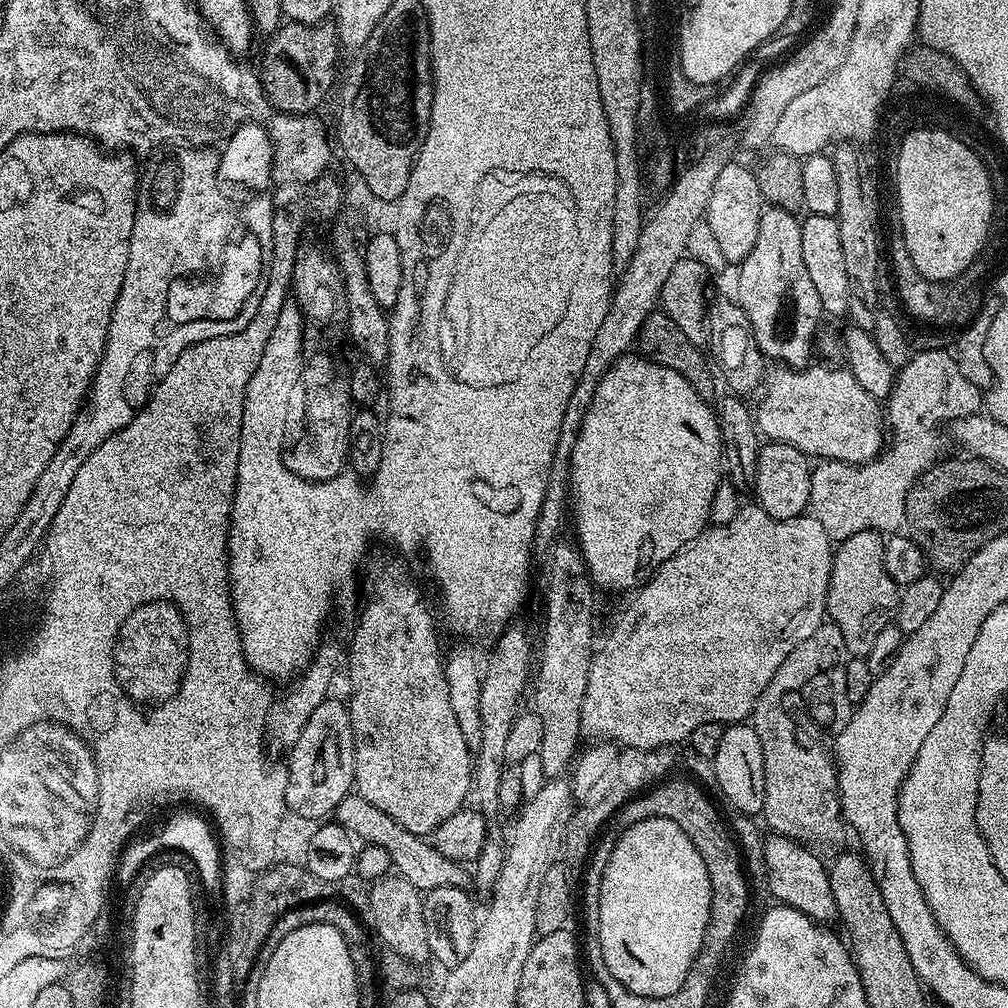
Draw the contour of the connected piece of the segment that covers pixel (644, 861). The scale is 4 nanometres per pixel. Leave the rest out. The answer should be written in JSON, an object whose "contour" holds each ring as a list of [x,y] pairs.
{"contour":[[[646,818],[646,822],[634,822],[617,835],[606,870],[599,873],[598,880],[598,926],[594,935],[600,939],[602,958],[606,958],[610,974],[639,996],[662,998],[677,992],[704,945],[708,929],[712,887],[704,856],[698,854],[678,822]]]}

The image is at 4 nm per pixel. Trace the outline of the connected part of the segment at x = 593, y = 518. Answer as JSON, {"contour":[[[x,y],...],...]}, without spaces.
{"contour":[[[640,354],[632,355],[621,356],[612,368],[606,370],[602,382],[598,382],[598,388],[594,390],[594,400],[590,402],[590,410],[586,410],[586,418],[582,418],[580,433],[574,442],[572,463],[568,465],[570,524],[576,527],[574,540],[587,568],[588,579],[597,589],[605,588],[608,592],[624,592],[627,588],[639,589],[652,573],[658,571],[670,558],[674,558],[678,550],[686,548],[688,543],[698,538],[698,534],[709,527],[710,502],[714,500],[714,490],[718,488],[722,479],[720,422],[713,407],[702,398],[698,398],[694,387],[682,374],[655,364]]]}

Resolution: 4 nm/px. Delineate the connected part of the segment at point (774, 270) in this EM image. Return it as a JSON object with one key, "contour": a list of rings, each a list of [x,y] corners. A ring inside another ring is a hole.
{"contour":[[[765,207],[760,214],[758,238],[754,238],[754,250],[750,250],[750,254],[746,254],[746,258],[740,261],[738,271],[740,271],[740,277],[736,280],[736,293],[734,293],[734,296],[742,310],[745,311],[746,317],[750,320],[750,326],[753,328],[754,338],[757,339],[761,354],[769,361],[777,360],[775,363],[780,366],[787,366],[797,370],[809,367],[811,360],[808,359],[813,359],[814,356],[816,329],[822,323],[822,309],[818,302],[818,293],[814,290],[814,282],[810,282],[810,274],[806,274],[806,262],[802,262],[802,230],[800,229],[800,220],[793,213],[782,210],[781,208]]]}

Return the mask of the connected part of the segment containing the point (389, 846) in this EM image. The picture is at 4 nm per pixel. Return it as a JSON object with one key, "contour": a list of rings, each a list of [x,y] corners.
{"contour":[[[349,794],[342,798],[342,802],[336,807],[334,820],[347,828],[349,833],[354,834],[357,841],[382,846],[382,850],[390,854],[393,869],[422,894],[442,886],[464,888],[469,883],[470,876],[468,872],[464,873],[466,868],[463,863],[456,863],[451,858],[444,857],[425,837],[416,836],[410,830],[406,830],[406,826],[394,822],[390,814],[382,814],[378,806],[370,806],[370,802],[366,802],[366,798],[359,794]]]}

